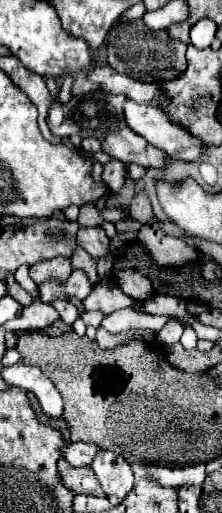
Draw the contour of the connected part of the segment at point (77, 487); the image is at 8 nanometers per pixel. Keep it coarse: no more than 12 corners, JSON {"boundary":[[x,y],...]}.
{"boundary":[[58,461],[62,485],[84,495],[104,497],[88,467]]}

